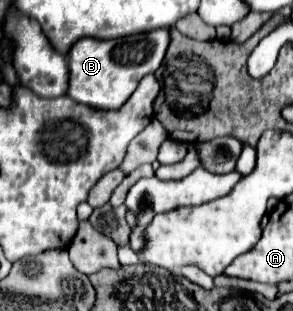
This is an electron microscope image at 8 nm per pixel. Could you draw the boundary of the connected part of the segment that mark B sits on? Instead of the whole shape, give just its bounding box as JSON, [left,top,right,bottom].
[66,30,168,110]

